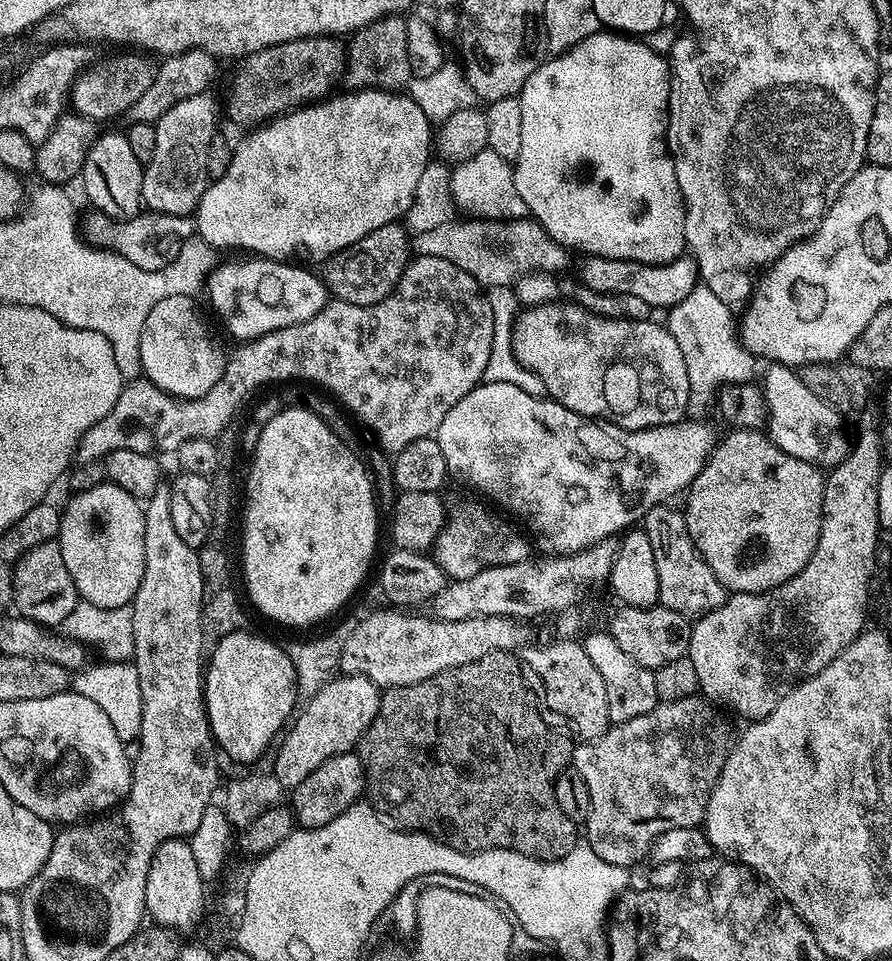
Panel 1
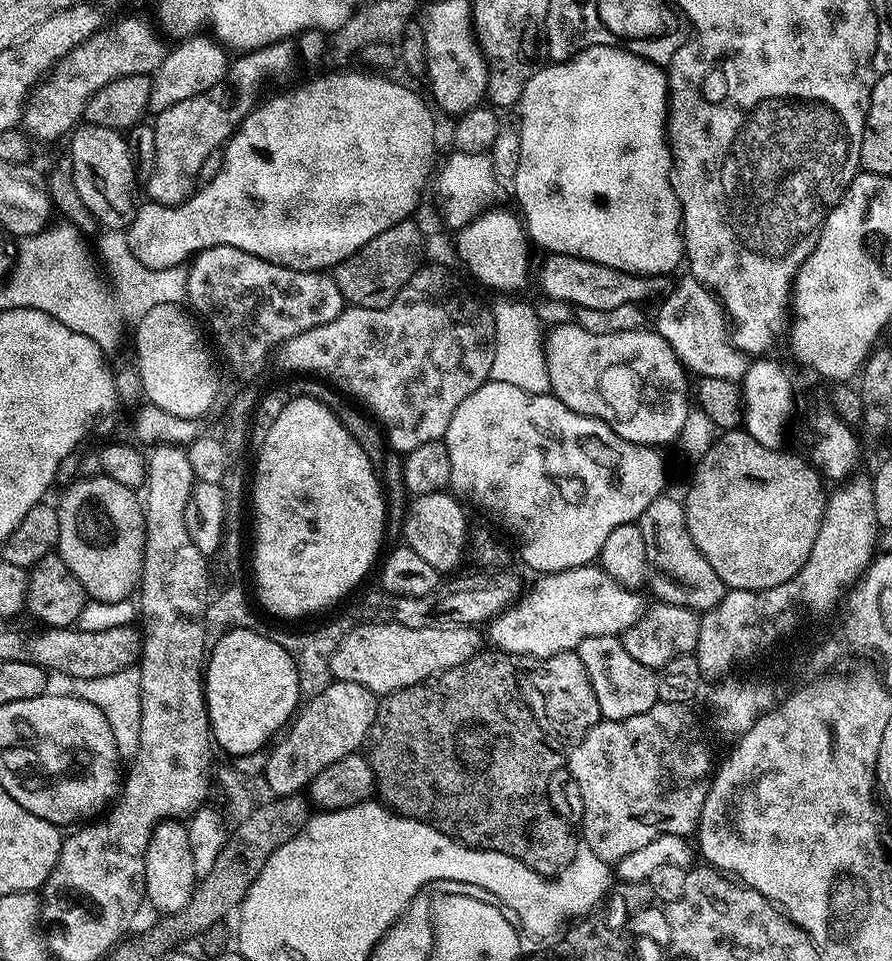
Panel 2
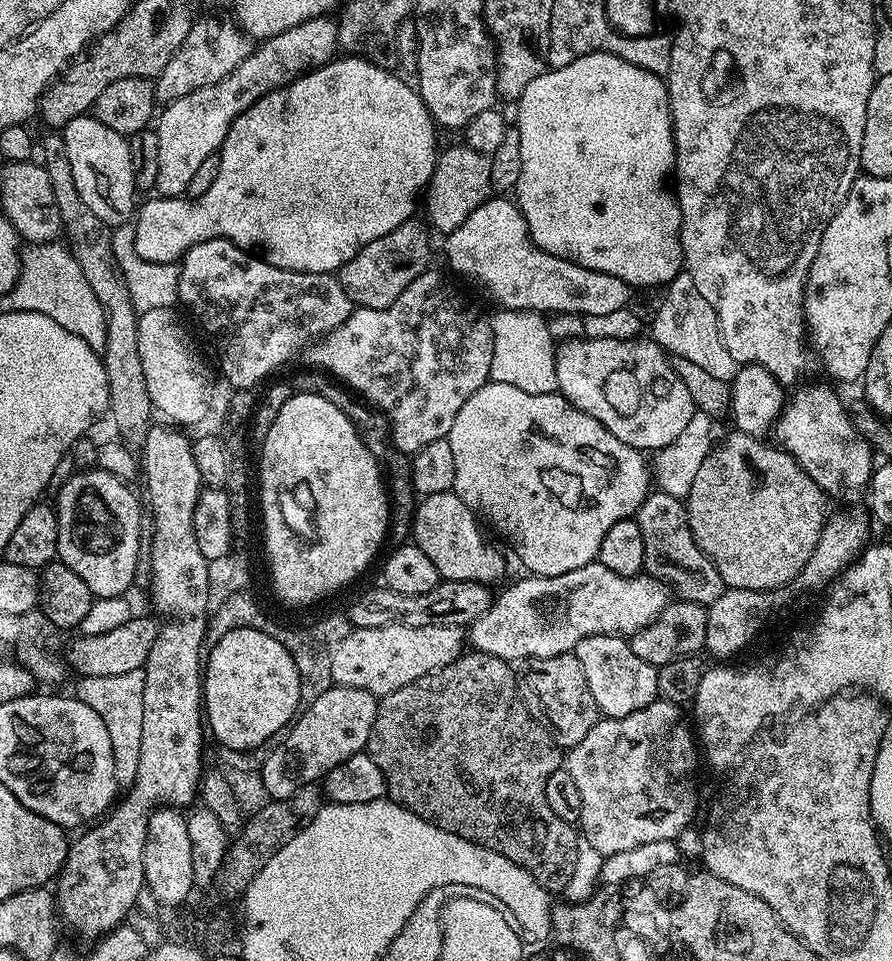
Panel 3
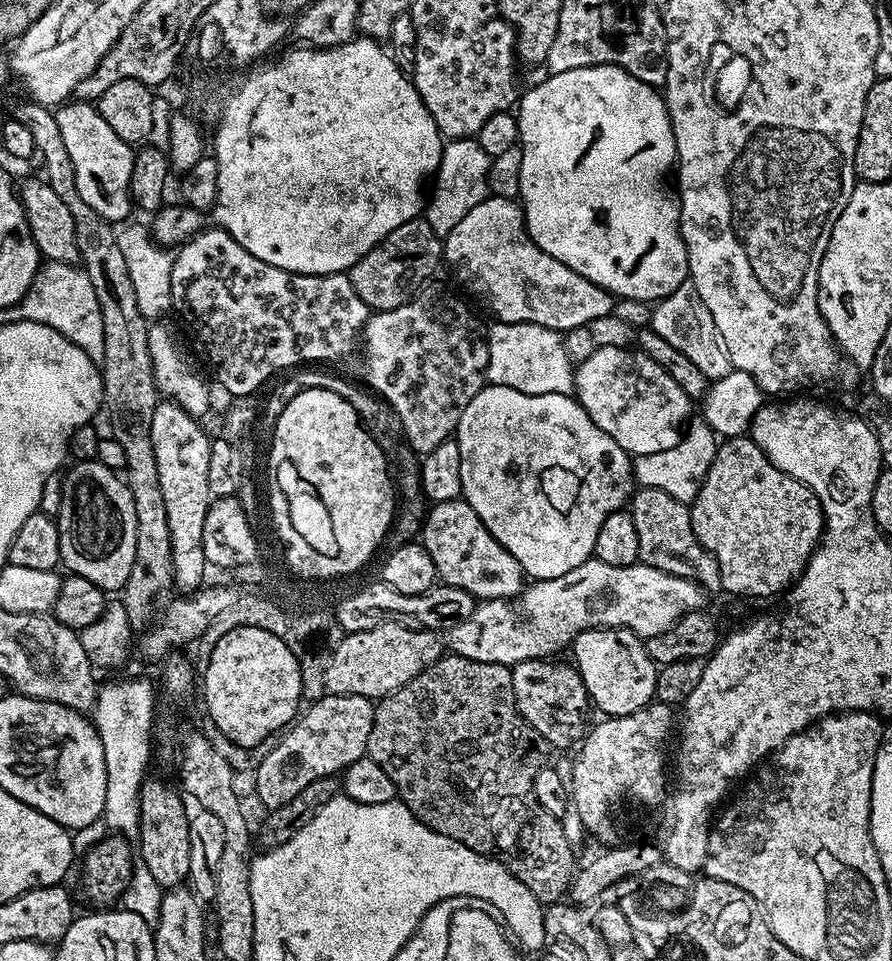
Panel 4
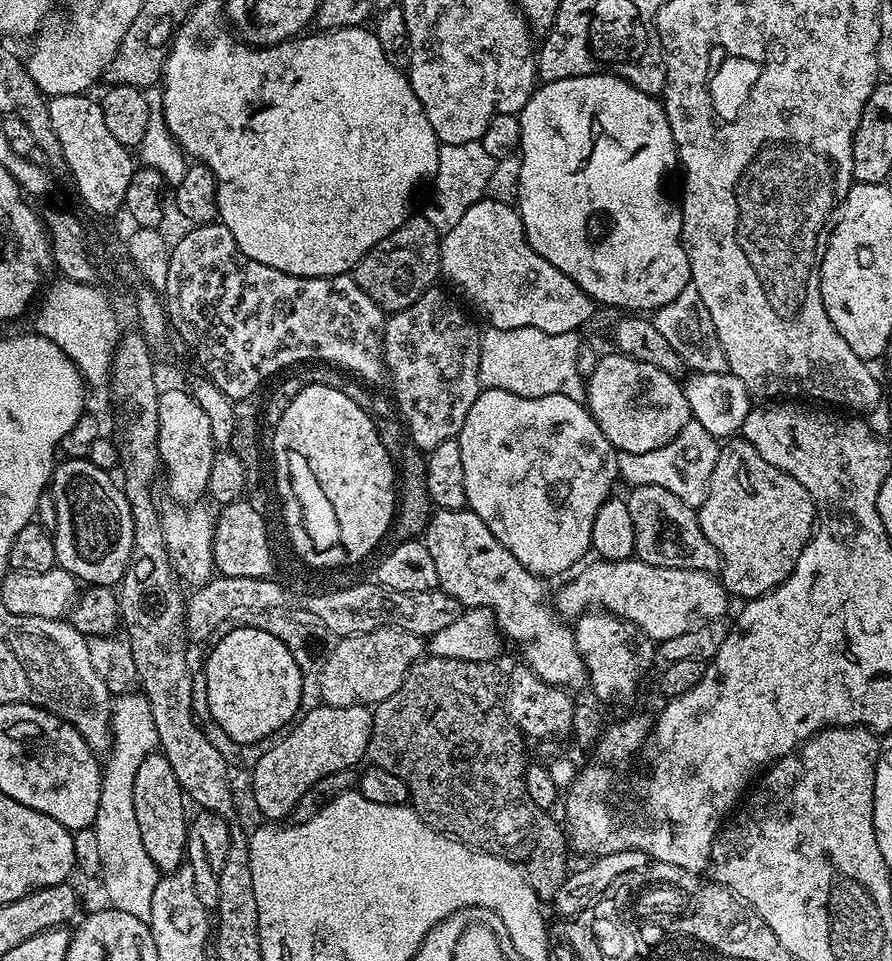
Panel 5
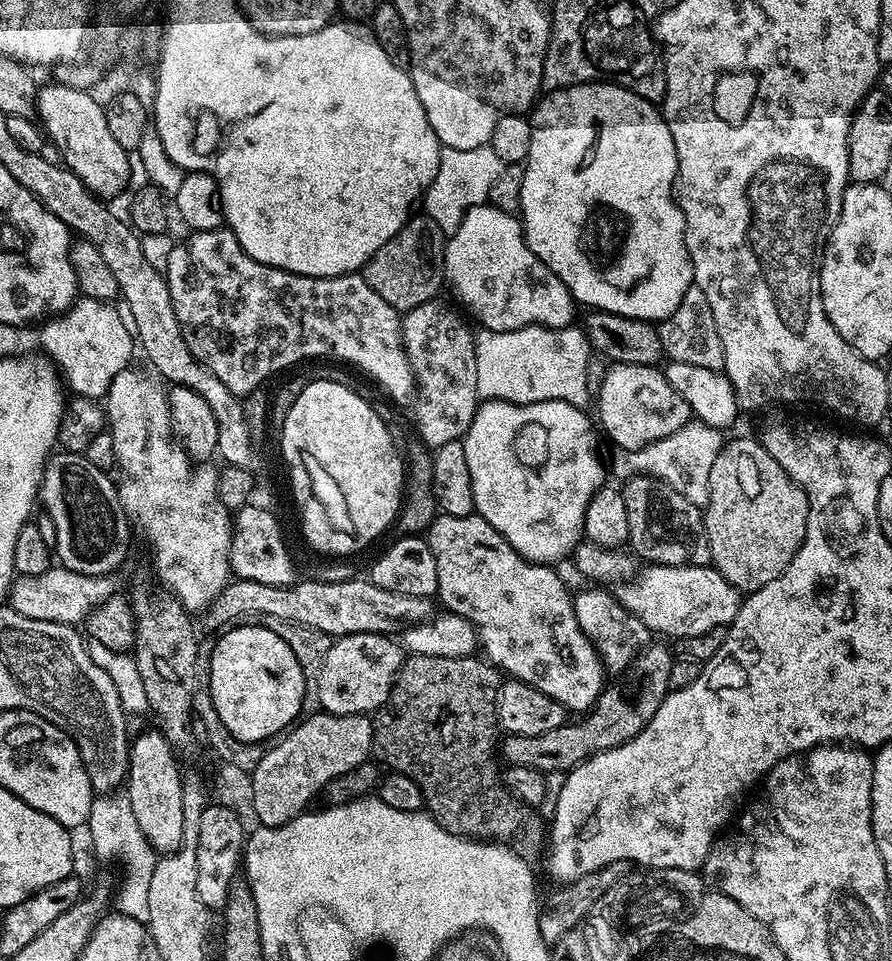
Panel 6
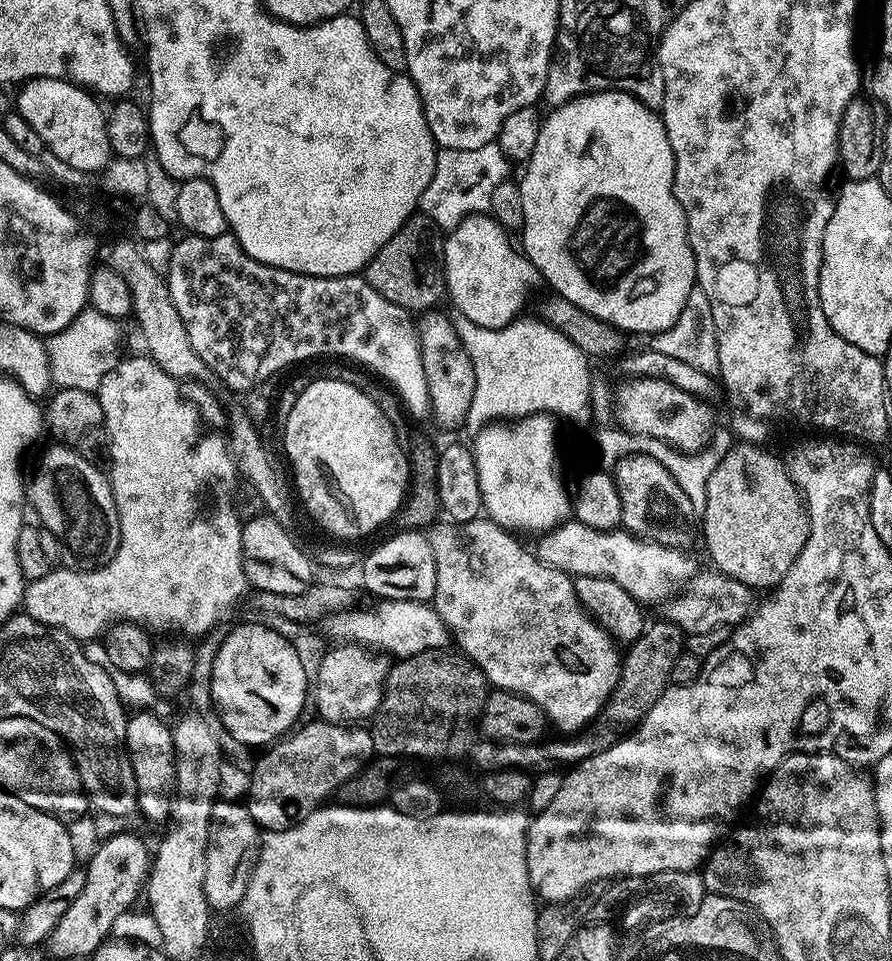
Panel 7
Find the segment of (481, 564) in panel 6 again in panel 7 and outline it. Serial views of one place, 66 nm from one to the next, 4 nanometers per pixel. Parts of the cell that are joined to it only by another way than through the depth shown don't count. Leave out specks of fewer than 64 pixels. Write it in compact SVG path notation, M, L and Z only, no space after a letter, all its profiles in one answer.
M477 518L470 522L454 524L451 522L437 522L432 525L427 533L430 546L434 550L434 570L436 571L436 585L431 598L431 605L436 609L438 615L449 628L449 631L460 642L459 651L467 656L477 668L484 671L484 679L488 681L493 689L506 692L517 692L518 695L526 697L543 709L545 717L552 720L561 728L561 733L575 734L582 728L588 727L595 720L596 716L604 704L610 698L614 686L620 677L621 653L616 653L618 649L617 641L613 640L595 620L589 616L586 609L580 604L580 599L576 597L576 591L572 585L573 577L568 573L558 570L549 564L543 564L536 556L535 551L523 548L519 544L517 537L507 528L500 527L487 518Z

